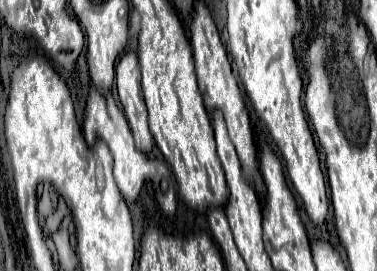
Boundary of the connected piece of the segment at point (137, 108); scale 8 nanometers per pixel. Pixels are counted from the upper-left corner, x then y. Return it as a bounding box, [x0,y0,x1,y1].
[115,52,153,152]

